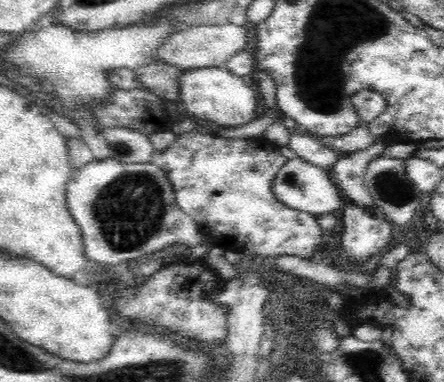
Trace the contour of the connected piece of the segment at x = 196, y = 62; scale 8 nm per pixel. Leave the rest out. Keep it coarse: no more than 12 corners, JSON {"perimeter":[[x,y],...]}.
{"perimeter":[[194,26],[172,33],[157,62],[184,71],[224,66],[252,48],[247,28]]}

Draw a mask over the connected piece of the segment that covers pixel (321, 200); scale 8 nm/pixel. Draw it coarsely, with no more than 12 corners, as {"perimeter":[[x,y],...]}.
{"perimeter":[[288,159],[272,192],[315,216],[344,207],[326,169]]}

